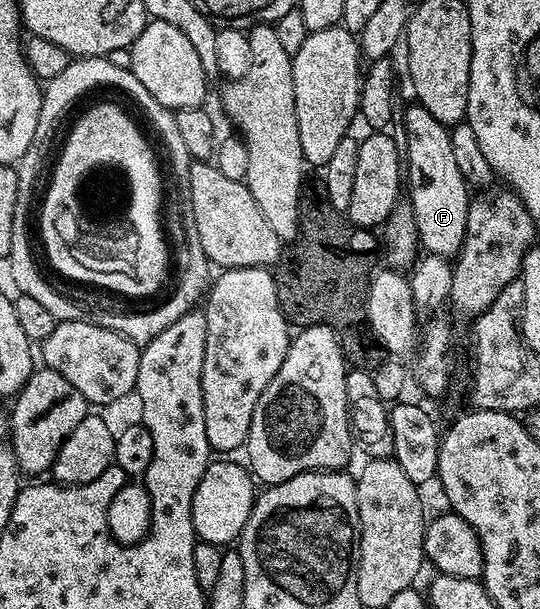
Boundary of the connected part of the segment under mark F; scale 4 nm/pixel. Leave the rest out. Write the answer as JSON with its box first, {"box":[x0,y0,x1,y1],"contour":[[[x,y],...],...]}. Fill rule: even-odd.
{"box":[402,102,470,257],"contour":[[[419,102],[404,112],[404,128],[408,133],[402,140],[402,156],[406,161],[406,200],[412,205],[416,237],[420,240],[421,249],[429,256],[455,257],[462,246],[462,238],[466,234],[466,214],[470,189],[468,183],[462,178],[462,170],[458,170],[452,147],[450,147],[450,130],[430,110],[426,110]]]}

